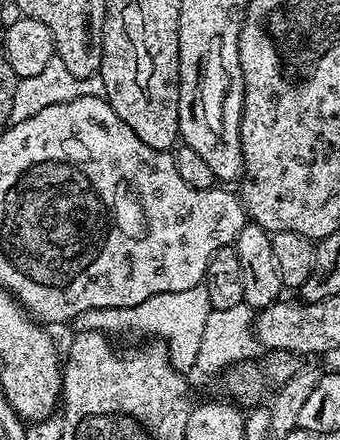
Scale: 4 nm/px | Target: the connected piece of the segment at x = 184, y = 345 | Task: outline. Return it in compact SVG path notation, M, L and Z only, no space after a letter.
M205 285L184 288L184 292L164 292L144 300L144 304L136 304L122 311L122 326L134 326L131 335L149 336L161 340L168 347L171 355L187 354L193 356L200 349L200 339L203 337L204 324L210 313L210 301Z

